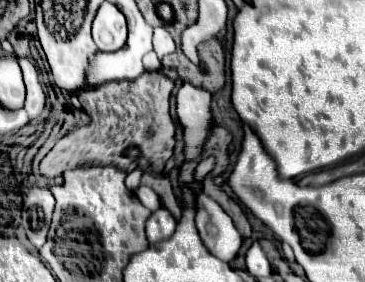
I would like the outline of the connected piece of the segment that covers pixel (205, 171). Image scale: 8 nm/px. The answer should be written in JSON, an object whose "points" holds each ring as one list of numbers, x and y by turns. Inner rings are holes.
{"points":[[208,156,208,158,200,160,198,166,196,166,196,170,194,170,194,180,196,182,204,182,204,178,214,170,214,164,216,164,214,156]]}

